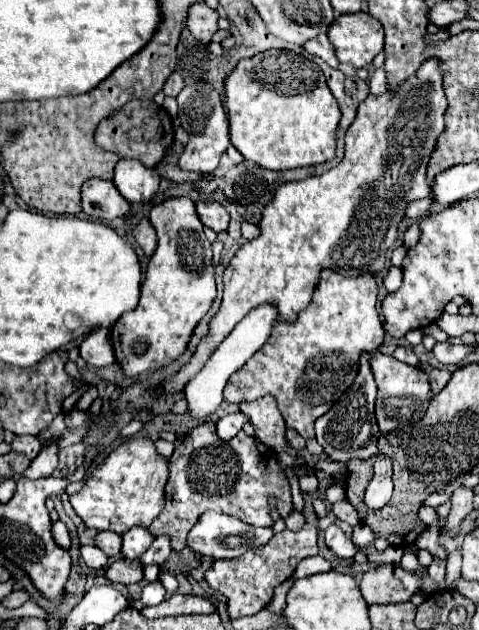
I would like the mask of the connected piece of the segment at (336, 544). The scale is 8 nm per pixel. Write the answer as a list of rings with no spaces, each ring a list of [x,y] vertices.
[[[331,524],[325,530],[325,544],[327,544],[329,550],[333,550],[343,560],[351,560],[357,552],[367,555],[365,551],[355,548],[351,538],[347,538],[345,532],[339,526],[335,526],[335,524]]]

